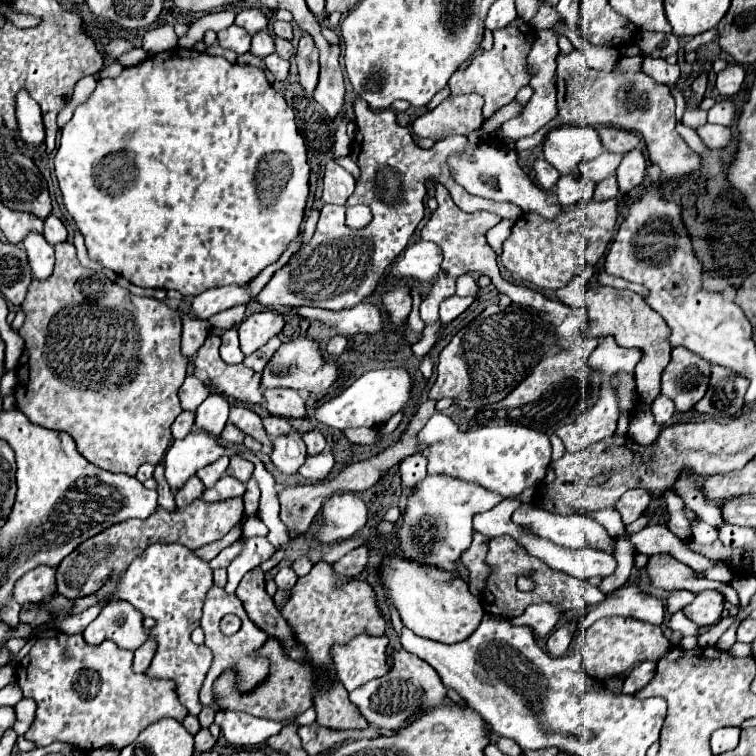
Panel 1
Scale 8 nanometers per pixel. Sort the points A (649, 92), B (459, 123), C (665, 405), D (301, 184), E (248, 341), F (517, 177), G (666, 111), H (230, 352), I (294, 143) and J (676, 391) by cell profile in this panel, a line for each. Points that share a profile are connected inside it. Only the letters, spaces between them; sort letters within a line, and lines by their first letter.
A G
B
C
D I
E
F
H
J

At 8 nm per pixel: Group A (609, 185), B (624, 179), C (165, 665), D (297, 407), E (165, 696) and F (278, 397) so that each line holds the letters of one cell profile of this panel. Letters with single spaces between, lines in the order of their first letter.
A
B
C
D F
E

